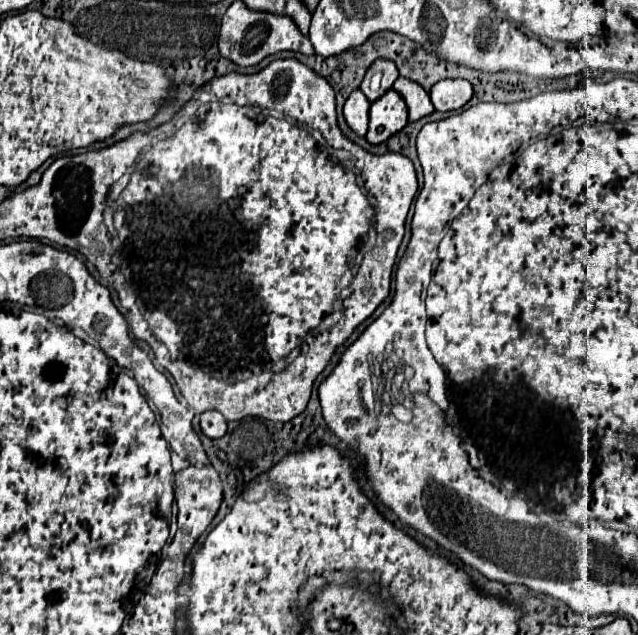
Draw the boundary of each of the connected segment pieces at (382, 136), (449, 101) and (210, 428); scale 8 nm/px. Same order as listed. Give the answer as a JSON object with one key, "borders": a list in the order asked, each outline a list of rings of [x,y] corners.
{"borders":[[[[388,90],[382,98],[378,98],[370,106],[370,126],[368,126],[366,140],[370,144],[382,144],[392,134],[400,132],[406,124],[408,124],[406,104],[402,102],[400,94]]],[[[440,80],[432,86],[430,98],[438,112],[452,112],[462,108],[472,98],[472,92],[468,80]]],[[[204,412],[200,416],[200,428],[208,438],[222,438],[226,434],[226,420],[220,412]]]]}

